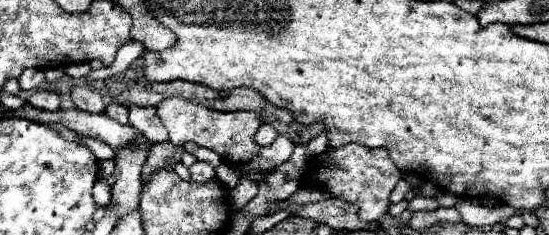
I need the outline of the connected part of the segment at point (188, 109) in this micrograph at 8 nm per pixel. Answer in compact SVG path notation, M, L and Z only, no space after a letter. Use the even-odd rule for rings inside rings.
M173 96L173 98L165 98L159 104L157 114L169 132L169 142L177 146L183 146L185 142L191 140L203 148L219 152L223 162L227 164L247 164L253 158L253 154L259 152L259 146L253 142L253 136L261 125L261 119L255 112L241 112L241 110L217 112L203 104L193 104L181 96Z

